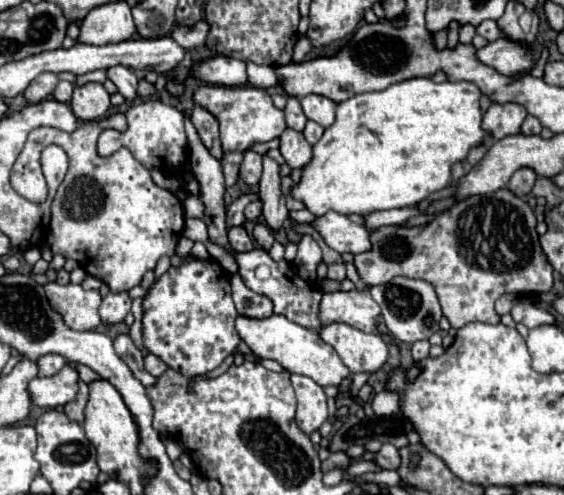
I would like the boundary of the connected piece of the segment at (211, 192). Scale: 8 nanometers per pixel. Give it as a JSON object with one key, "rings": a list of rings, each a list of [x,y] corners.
{"rings":[[[186,118],[186,130],[188,130],[186,136],[188,136],[188,144],[190,144],[192,174],[200,184],[198,198],[204,204],[206,216],[212,220],[208,224],[210,240],[228,248],[226,228],[224,228],[224,214],[226,214],[224,194],[226,194],[226,186],[224,186],[222,164],[208,154],[208,150],[204,148],[204,144],[200,142],[200,138],[196,134],[196,128],[192,126],[192,122],[188,118]]]}

